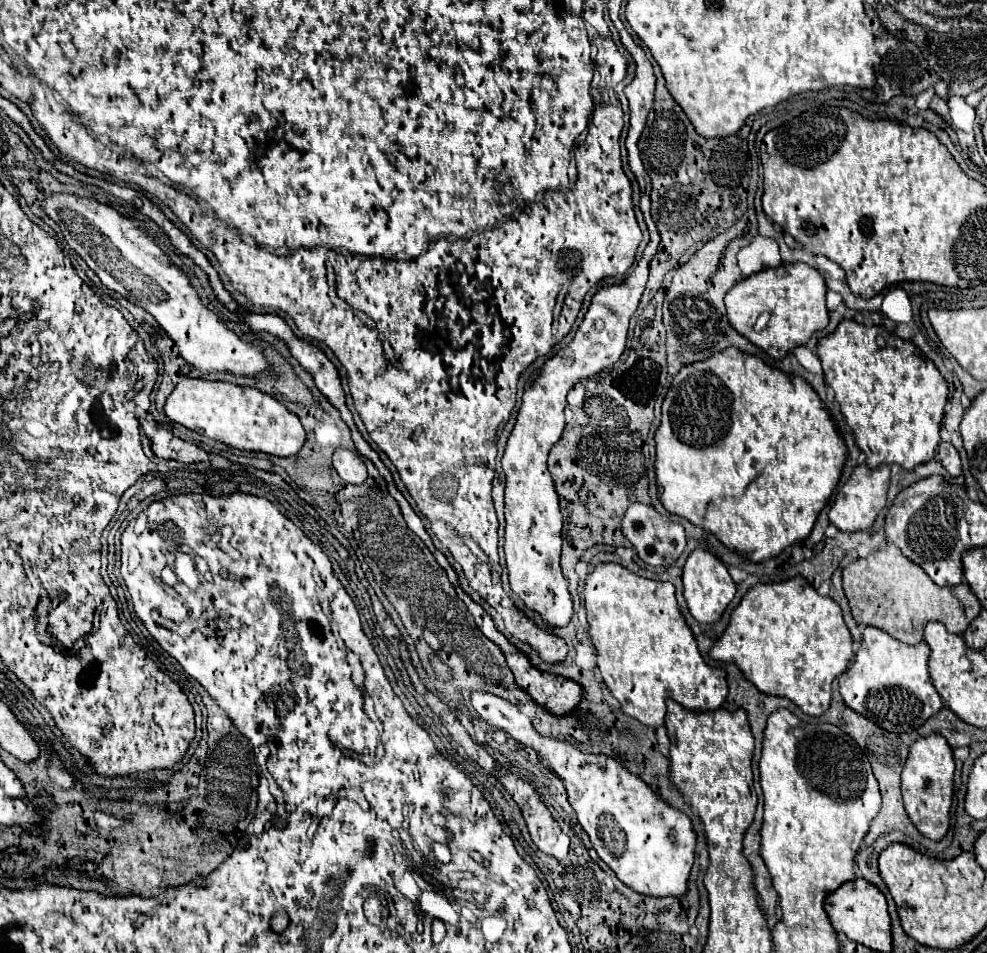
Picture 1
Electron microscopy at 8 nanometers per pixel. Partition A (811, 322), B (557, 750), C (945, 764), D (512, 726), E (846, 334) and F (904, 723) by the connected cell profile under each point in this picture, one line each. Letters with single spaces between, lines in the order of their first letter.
A
B D
C
E
F

